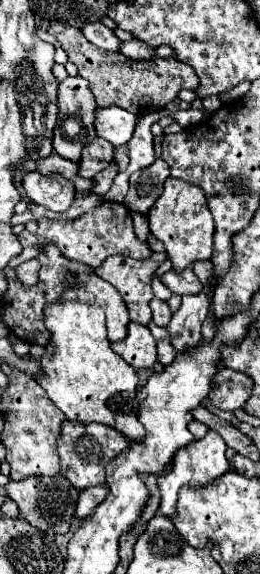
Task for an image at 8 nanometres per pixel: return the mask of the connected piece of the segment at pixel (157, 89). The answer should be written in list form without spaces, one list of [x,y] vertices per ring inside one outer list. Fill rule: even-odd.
[[[53,24],[49,28],[49,34],[53,34],[59,42],[61,48],[67,52],[69,60],[79,68],[79,76],[89,80],[89,88],[95,96],[97,106],[121,106],[123,110],[131,110],[133,114],[149,114],[149,112],[157,112],[161,108],[165,108],[167,102],[177,98],[177,92],[187,88],[193,90],[199,86],[199,78],[197,74],[191,70],[191,66],[175,60],[175,58],[151,58],[151,60],[131,60],[125,58],[119,52],[109,52],[109,50],[99,50],[97,46],[91,46],[91,42],[87,42],[87,38],[83,38],[83,32],[79,28],[73,26],[61,26],[61,24]]]

